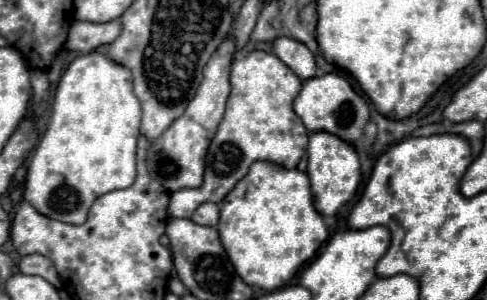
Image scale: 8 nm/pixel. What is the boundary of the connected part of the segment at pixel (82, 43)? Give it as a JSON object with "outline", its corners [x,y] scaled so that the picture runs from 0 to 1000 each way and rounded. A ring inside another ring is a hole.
{"outline":[[[228,67],[216,80],[150,73],[133,160],[158,173],[191,173],[207,147],[228,147],[244,113],[248,113],[248,67]]]}

